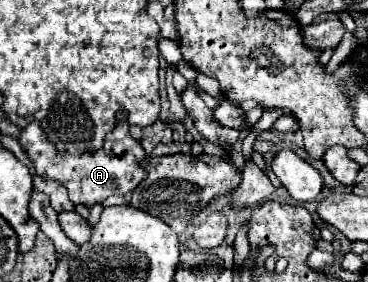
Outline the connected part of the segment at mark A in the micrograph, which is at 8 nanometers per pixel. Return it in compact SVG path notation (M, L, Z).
M126 120L116 122L114 130L110 132L110 136L106 136L104 146L100 150L82 152L80 156L56 150L56 146L48 140L38 122L30 122L26 128L22 128L18 140L28 160L36 168L36 174L44 180L54 180L62 184L68 190L68 196L74 204L86 204L90 208L112 194L124 196L128 192L134 192L134 188L138 188L138 184L146 178L146 168L142 166L142 160L146 160L146 152L130 136Z

